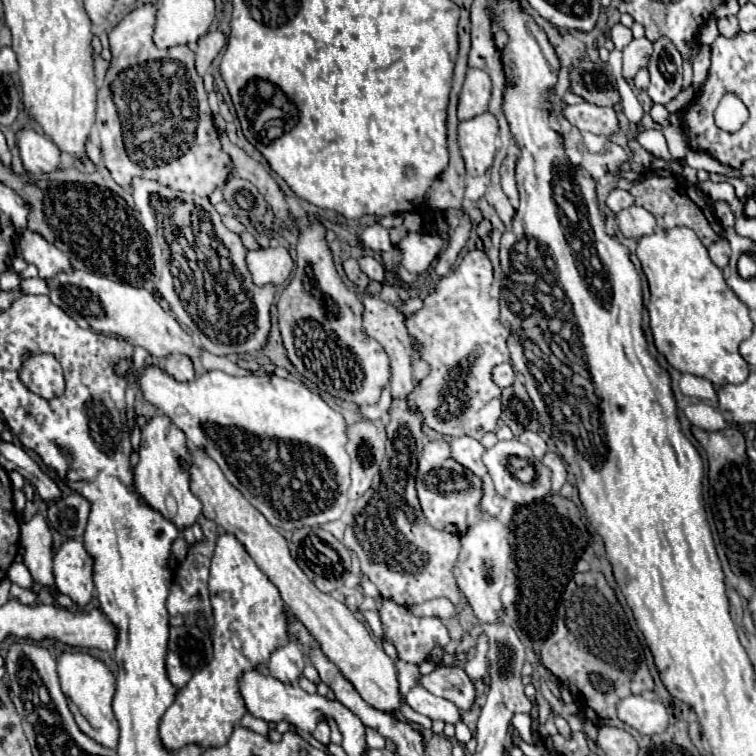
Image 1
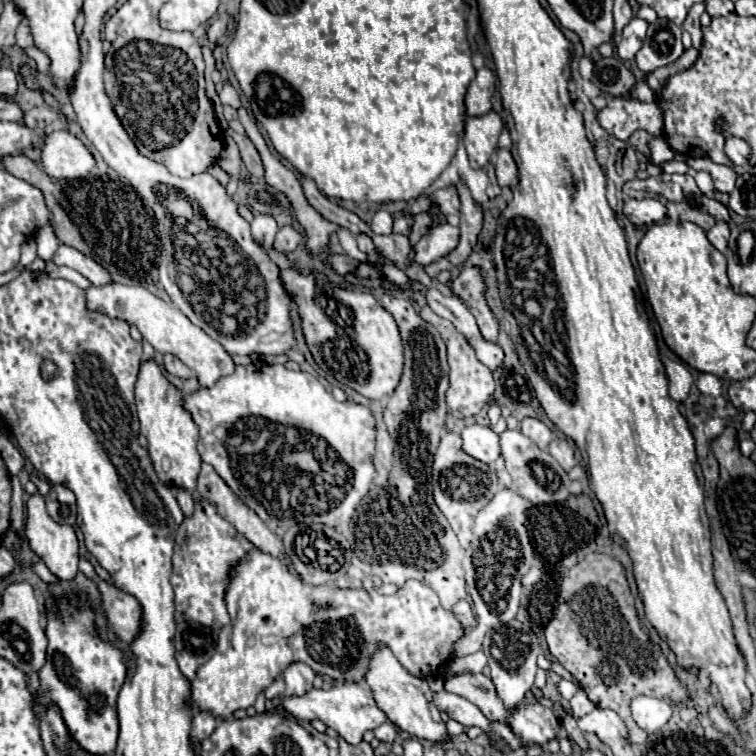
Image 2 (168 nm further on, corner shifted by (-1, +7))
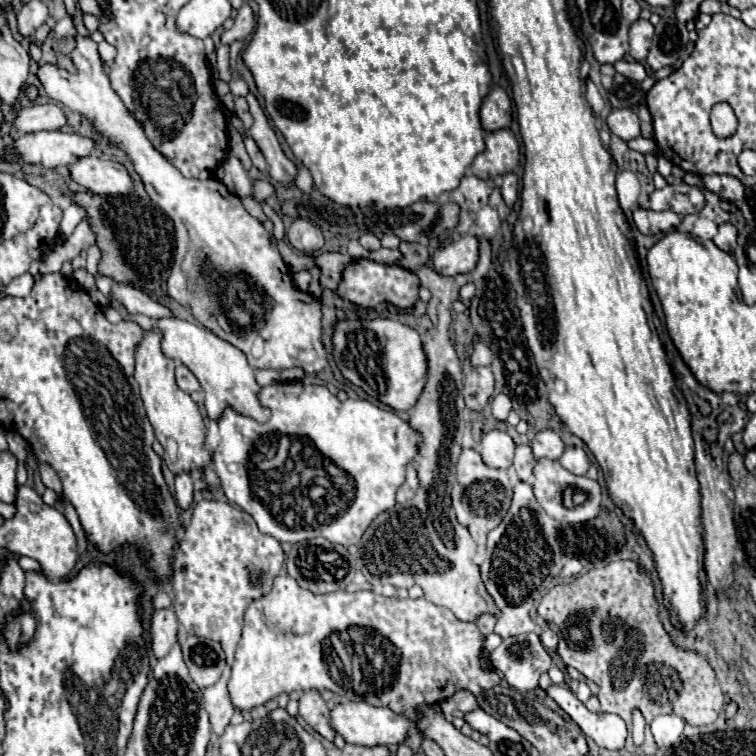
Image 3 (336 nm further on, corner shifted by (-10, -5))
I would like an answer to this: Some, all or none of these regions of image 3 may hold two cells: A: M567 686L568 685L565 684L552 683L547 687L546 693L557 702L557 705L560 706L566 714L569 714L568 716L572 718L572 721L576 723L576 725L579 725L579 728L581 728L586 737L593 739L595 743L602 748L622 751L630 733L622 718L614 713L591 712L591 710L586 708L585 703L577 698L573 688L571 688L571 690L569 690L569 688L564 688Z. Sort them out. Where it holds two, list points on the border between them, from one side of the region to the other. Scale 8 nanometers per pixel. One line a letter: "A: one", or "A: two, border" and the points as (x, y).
A: one

